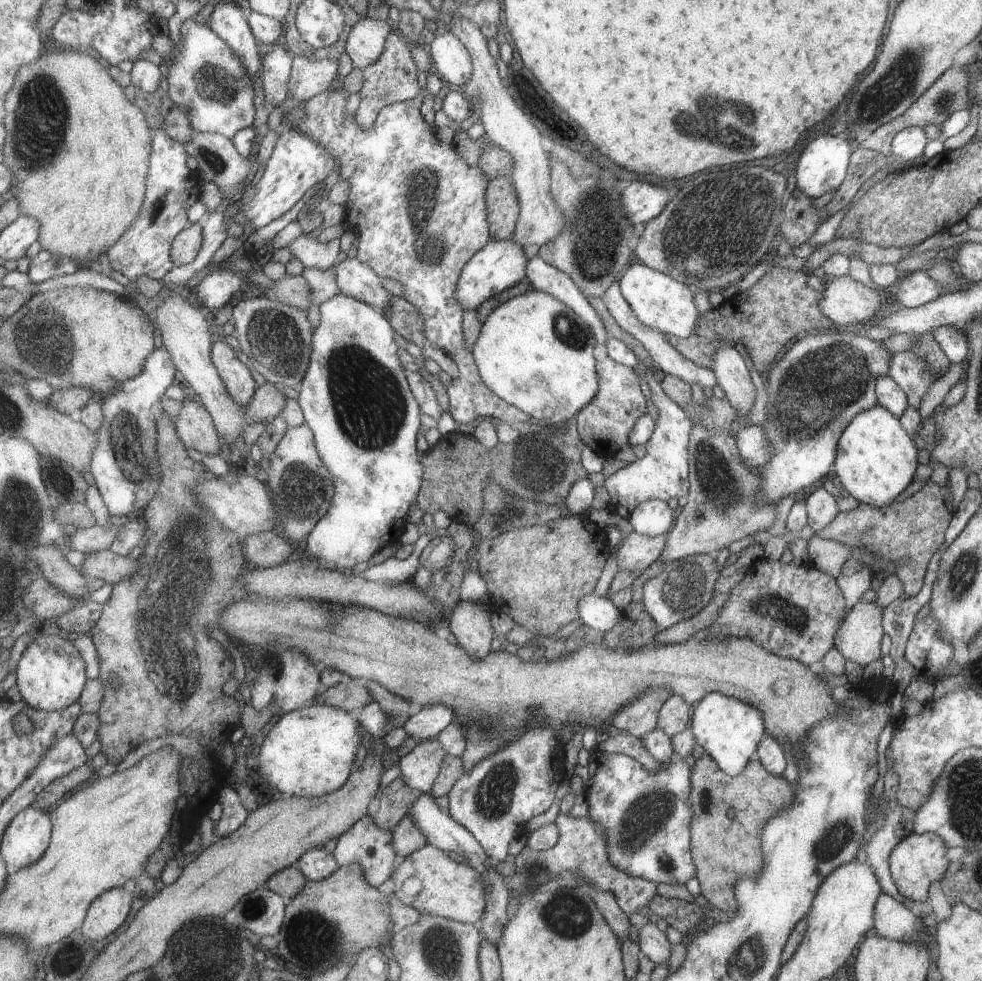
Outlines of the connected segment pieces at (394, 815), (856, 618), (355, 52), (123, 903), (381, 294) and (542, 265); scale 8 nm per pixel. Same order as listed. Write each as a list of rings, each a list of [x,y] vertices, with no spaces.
[[[397,778],[387,788],[381,790],[379,812],[375,816],[371,816],[371,818],[375,818],[375,822],[383,830],[391,832],[409,814],[409,808],[417,802],[417,796],[419,796],[419,792],[409,788],[403,778]]]
[[[875,602],[853,604],[853,610],[849,610],[843,624],[837,628],[833,648],[837,648],[845,660],[851,660],[861,668],[881,658],[881,612],[881,606],[877,606]]]
[[[365,16],[353,26],[345,50],[355,68],[365,70],[383,56],[387,48],[387,38],[393,32],[391,24],[393,24],[391,20],[381,22],[381,20],[369,20]]]
[[[125,888],[105,892],[89,908],[89,918],[85,920],[81,932],[93,942],[107,940],[131,914],[131,902],[133,894]]]
[[[345,252],[335,268],[343,294],[377,306],[381,312],[391,306],[389,302],[393,294],[383,286],[383,278],[365,260],[359,260],[357,256],[351,258]]]
[[[537,256],[529,262],[529,276],[527,278],[535,290],[547,292],[547,294],[559,298],[575,314],[579,314],[593,330],[599,344],[603,344],[603,346],[609,344],[607,334],[611,334],[611,332],[607,330],[601,314],[595,310],[595,306],[589,302],[587,294],[577,286],[577,282],[573,280],[571,274],[559,270],[551,262],[545,262],[541,256]]]

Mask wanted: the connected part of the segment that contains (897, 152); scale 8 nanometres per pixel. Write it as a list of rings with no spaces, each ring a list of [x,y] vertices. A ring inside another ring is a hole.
[[[911,126],[911,128],[905,128],[895,134],[895,138],[891,140],[889,154],[897,162],[901,162],[905,166],[913,166],[913,164],[921,162],[927,142],[929,142],[929,138],[925,138],[923,130],[917,126]]]

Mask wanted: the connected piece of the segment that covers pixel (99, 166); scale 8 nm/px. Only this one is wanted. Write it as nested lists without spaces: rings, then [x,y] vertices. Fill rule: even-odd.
[[[47,44],[43,56],[37,62],[25,64],[25,66],[19,68],[17,82],[7,96],[5,126],[7,126],[9,138],[7,138],[7,146],[5,146],[3,154],[5,154],[5,164],[15,174],[15,180],[13,180],[15,188],[13,190],[19,190],[19,194],[15,194],[17,200],[19,200],[19,210],[21,210],[23,216],[41,220],[41,238],[39,238],[39,242],[41,242],[43,250],[51,250],[51,254],[55,254],[59,258],[75,260],[81,266],[85,266],[89,260],[97,260],[103,252],[107,254],[109,248],[113,248],[121,240],[121,236],[127,232],[127,228],[139,218],[139,214],[145,206],[145,196],[147,196],[147,186],[149,186],[147,182],[149,182],[153,140],[155,140],[153,138],[153,128],[149,124],[149,118],[143,116],[143,112],[135,106],[135,102],[131,102],[127,98],[125,90],[115,82],[115,78],[111,78],[109,70],[111,68],[107,68],[103,62],[99,62],[97,58],[91,56],[91,50],[77,50],[77,48],[63,48],[63,46]],[[55,130],[57,130],[57,142],[47,142],[49,136],[53,136]]]

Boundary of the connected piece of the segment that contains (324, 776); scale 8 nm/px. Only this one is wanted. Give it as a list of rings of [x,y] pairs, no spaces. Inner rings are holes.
[[[315,702],[303,710],[275,718],[257,756],[257,774],[269,784],[269,790],[273,790],[275,796],[321,798],[341,790],[349,782],[359,744],[361,734],[357,714]]]

